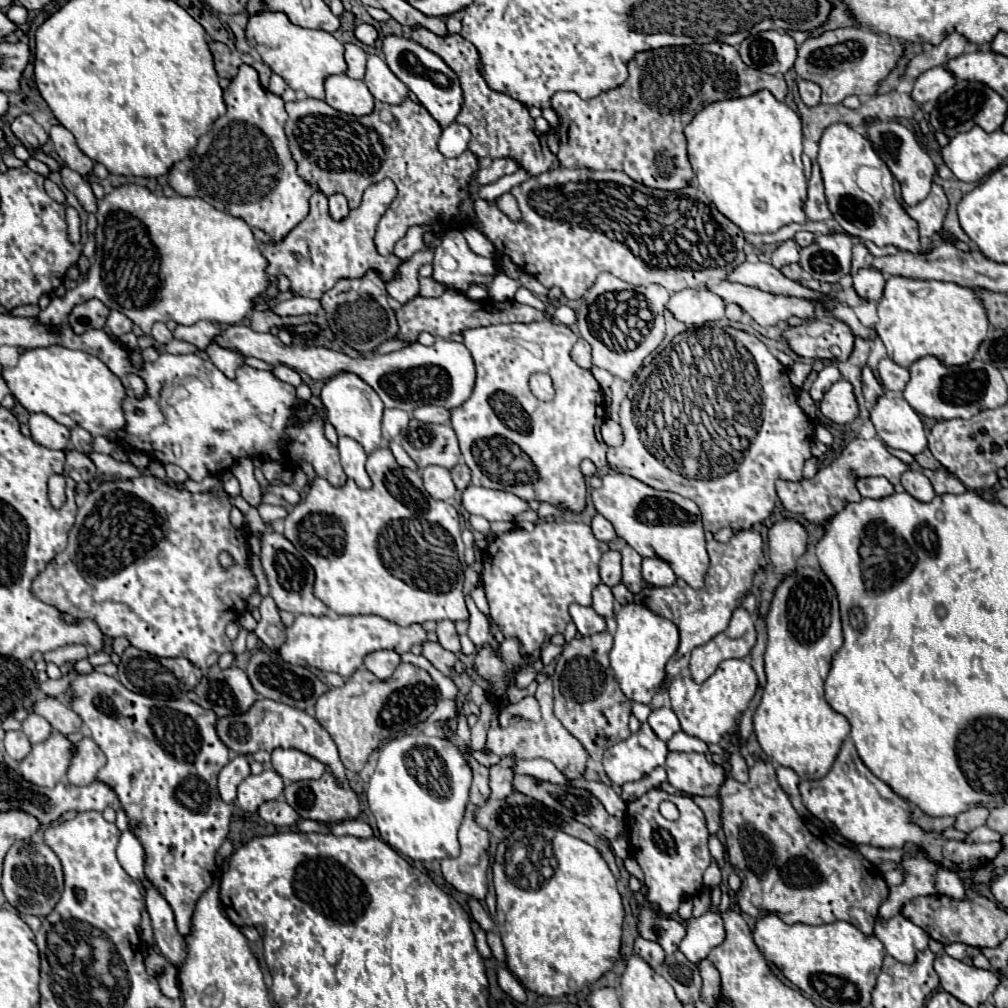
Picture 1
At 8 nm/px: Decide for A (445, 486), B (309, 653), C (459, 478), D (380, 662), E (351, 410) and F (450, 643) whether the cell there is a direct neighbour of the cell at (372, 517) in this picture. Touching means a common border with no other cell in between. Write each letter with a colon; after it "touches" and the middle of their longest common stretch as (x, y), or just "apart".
A: touches (427, 492)
B: touches (377, 615)
C: apart
D: apart
E: touches (375, 449)
F: touches (447, 619)

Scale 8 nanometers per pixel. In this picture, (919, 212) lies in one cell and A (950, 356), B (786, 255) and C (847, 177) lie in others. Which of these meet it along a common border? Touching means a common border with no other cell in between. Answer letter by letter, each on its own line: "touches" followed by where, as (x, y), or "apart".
A: apart
B: apart
C: touches (912, 219)

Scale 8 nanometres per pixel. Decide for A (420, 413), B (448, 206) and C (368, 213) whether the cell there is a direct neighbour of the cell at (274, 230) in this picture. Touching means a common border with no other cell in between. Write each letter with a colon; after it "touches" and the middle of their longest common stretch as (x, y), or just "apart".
A: apart
B: touches (290, 151)
C: touches (299, 222)

